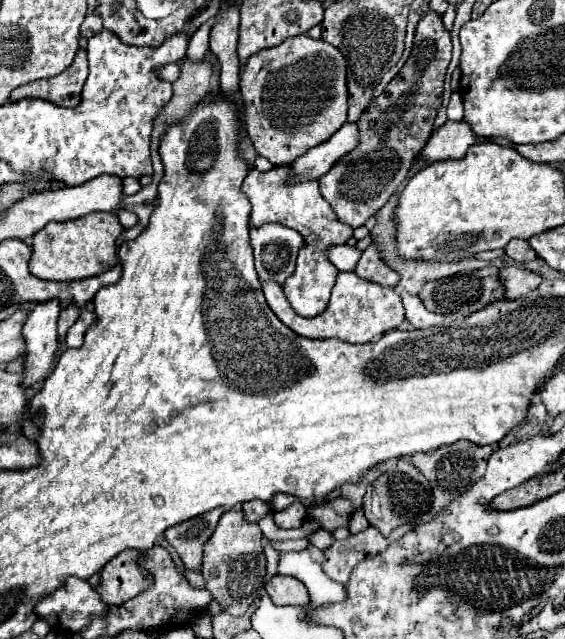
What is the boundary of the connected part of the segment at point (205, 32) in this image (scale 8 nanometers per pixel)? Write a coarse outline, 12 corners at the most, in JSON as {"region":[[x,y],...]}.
{"region":[[214,18],[202,24],[190,38],[188,58],[200,62],[208,52],[208,36]]}

